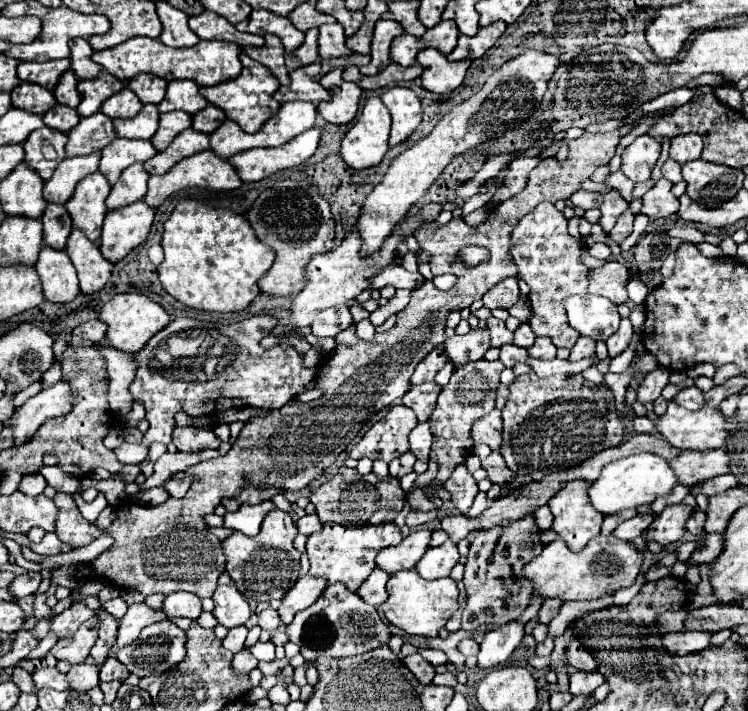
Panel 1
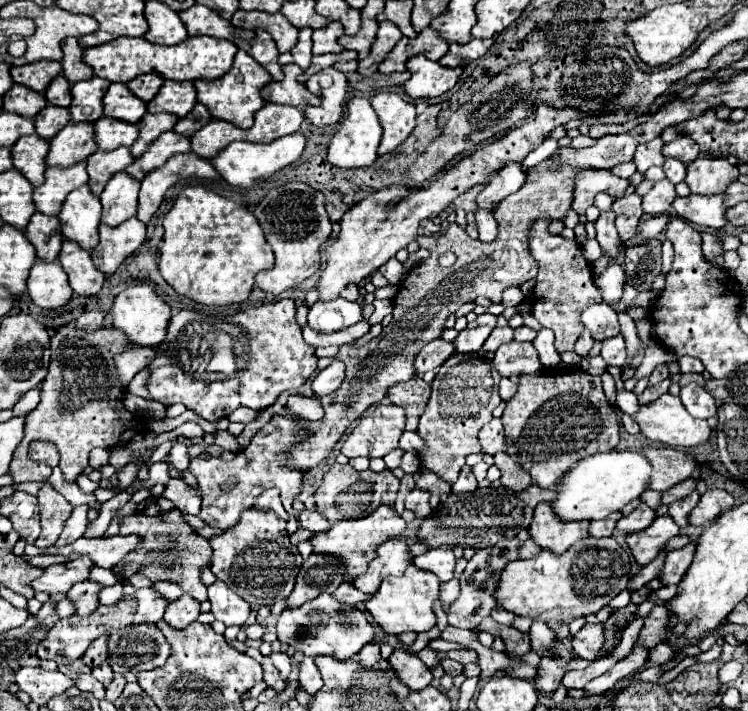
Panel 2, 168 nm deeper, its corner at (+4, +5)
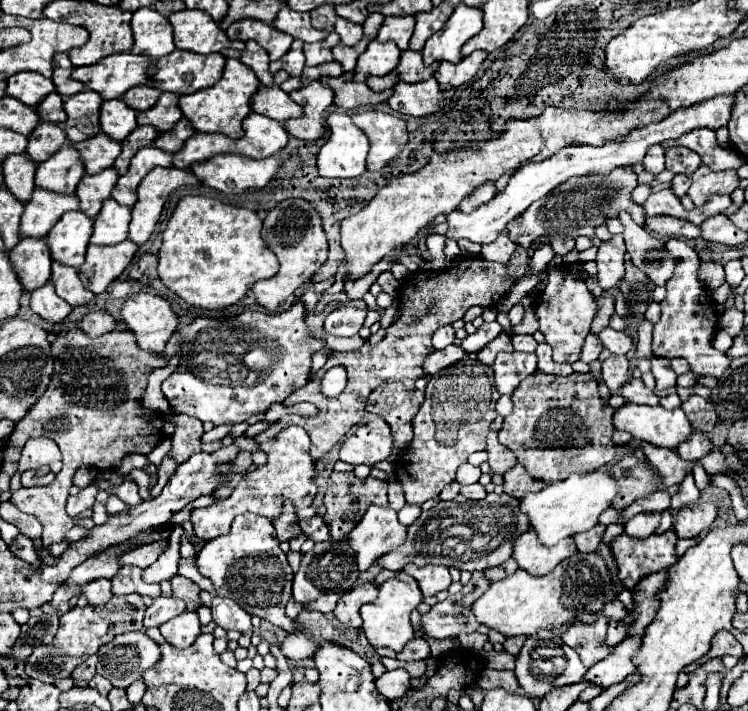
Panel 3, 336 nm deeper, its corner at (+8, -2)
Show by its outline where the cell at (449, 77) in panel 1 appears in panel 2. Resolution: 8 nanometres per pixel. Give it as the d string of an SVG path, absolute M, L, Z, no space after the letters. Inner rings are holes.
M416 54L408 60L406 68L412 72L410 80L404 84L404 90L410 98L436 98L448 92L460 78L462 68L446 68L434 60L428 60L422 54Z

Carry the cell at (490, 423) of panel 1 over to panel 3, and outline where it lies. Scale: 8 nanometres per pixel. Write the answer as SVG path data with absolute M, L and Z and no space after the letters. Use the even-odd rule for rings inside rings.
M494 431L488 435L486 451L488 451L488 463L490 463L492 471L498 473L498 475L504 475L508 469L512 469L518 463L516 457L514 457L514 453L498 441L498 437L496 437Z

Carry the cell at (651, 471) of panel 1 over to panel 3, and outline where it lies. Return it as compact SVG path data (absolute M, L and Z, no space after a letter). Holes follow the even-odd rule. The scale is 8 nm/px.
M592 471L588 475L570 475L566 481L546 485L538 493L526 493L520 499L520 509L530 519L530 529L536 533L538 541L546 547L556 545L564 537L584 533L598 523L598 517L604 509L610 507L616 497L616 481L606 471Z

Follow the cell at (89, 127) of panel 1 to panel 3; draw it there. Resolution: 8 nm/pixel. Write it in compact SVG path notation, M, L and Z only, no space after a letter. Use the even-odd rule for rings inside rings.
M66 143L56 155L36 167L34 185L38 189L56 193L74 193L78 181L84 177L84 165L76 149Z

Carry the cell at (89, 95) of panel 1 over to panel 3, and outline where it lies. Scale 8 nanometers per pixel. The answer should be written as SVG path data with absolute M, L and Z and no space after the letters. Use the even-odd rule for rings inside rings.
M94 91L76 93L66 99L64 111L68 115L66 119L66 137L72 143L84 141L100 133L98 113L100 113L102 99Z

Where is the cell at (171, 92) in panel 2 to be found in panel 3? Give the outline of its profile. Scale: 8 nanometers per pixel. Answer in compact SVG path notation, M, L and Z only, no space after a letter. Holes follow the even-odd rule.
M162 93L152 109L138 113L138 117L136 117L138 125L152 125L158 133L172 129L174 123L182 117L178 99L180 97L176 93Z

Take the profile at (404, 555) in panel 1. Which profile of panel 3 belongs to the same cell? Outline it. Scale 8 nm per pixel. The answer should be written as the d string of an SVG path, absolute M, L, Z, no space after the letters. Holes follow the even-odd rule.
M362 583L360 587L352 589L350 593L344 593L334 609L336 621L346 627L346 629L360 629L362 627L362 617L360 617L360 607L364 603L372 603L378 595L378 587L374 583Z

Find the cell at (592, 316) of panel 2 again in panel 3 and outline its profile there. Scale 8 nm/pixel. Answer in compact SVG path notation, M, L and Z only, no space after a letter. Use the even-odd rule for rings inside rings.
M606 327L598 337L600 337L602 345L614 355L626 355L630 349L634 349L634 339L628 337L624 331L614 331L614 329Z

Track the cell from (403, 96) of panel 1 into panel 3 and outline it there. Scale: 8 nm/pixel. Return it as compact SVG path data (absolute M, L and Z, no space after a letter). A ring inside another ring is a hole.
M360 111L352 113L352 123L362 129L370 141L370 151L366 159L368 171L382 169L408 143L406 121L396 115L388 115L382 111Z

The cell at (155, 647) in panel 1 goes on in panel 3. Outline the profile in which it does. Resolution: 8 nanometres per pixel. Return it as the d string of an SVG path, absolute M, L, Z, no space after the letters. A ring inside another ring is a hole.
M144 631L118 635L98 651L98 673L110 679L114 687L126 689L160 659L160 649Z

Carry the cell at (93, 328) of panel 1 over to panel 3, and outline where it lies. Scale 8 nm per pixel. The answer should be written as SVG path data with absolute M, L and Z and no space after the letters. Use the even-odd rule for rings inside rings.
M92 311L92 313L88 313L88 315L82 319L80 329L82 329L84 333L88 333L90 337L100 337L100 335L104 335L104 333L114 331L114 329L116 329L116 321L114 321L114 317L112 317L110 313L106 313L106 311Z

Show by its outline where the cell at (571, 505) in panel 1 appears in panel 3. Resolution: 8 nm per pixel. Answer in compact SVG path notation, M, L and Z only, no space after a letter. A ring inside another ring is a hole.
M526 531L514 541L512 557L516 559L520 569L540 577L548 575L560 561L568 559L574 551L576 545L572 539L562 539L554 547L540 547L540 543L536 543L536 535L532 535L532 531Z

